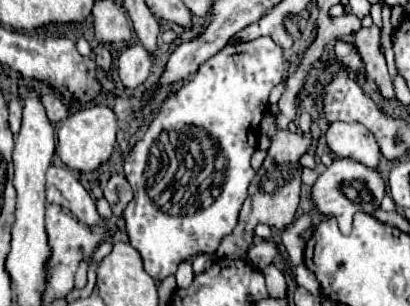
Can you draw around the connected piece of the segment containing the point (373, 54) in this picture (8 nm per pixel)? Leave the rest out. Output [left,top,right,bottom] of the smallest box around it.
[355,26,393,98]

